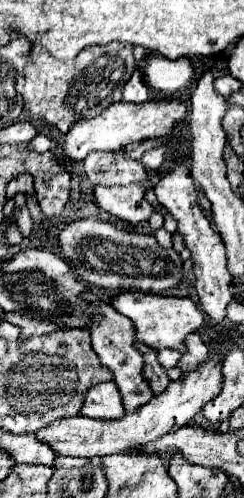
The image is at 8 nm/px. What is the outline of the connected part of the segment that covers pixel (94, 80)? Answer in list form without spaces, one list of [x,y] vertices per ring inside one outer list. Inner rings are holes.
[[[110,42],[106,46],[88,46],[76,58],[60,62],[40,44],[34,44],[32,56],[40,56],[40,64],[26,66],[24,112],[46,120],[64,134],[74,122],[94,118],[110,104],[122,100],[122,88],[136,68],[132,50],[132,44]]]

